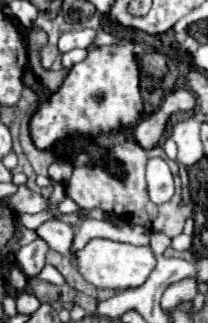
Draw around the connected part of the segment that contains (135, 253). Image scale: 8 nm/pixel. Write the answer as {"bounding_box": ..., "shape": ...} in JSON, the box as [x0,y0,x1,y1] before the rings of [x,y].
{"bounding_box":[74,238,156,290],"shape":[[[94,238],[80,252],[74,252],[74,264],[78,272],[84,276],[84,280],[94,284],[96,288],[126,290],[126,288],[138,288],[146,282],[146,278],[156,266],[156,258],[148,246],[134,246],[106,238]]]}

